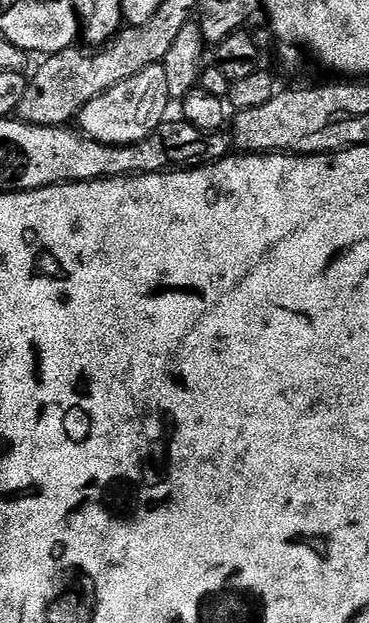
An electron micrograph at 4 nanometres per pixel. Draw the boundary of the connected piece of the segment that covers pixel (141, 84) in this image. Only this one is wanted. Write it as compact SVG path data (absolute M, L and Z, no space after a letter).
M161 64L149 66L144 68L144 72L132 76L132 80L124 80L124 84L108 88L108 92L87 104L80 115L80 130L85 137L93 142L103 142L105 146L132 146L162 125L167 117L166 105L171 105L171 102L164 68Z

